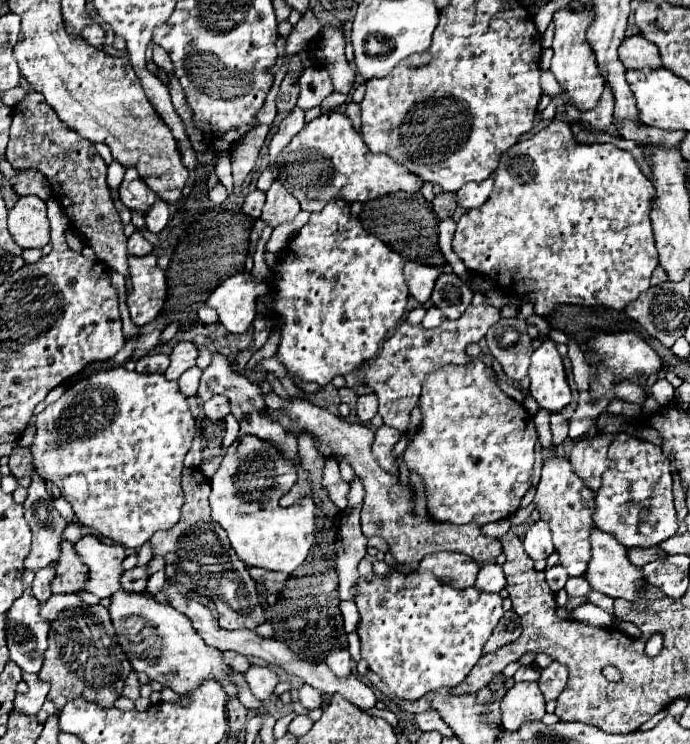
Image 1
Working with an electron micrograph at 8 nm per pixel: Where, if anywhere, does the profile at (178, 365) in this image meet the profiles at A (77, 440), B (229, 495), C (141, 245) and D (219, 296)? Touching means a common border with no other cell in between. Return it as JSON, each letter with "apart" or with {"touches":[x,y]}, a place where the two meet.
{"A":{"touches":[168,379]},"B":"apart","C":"apart","D":"apart"}

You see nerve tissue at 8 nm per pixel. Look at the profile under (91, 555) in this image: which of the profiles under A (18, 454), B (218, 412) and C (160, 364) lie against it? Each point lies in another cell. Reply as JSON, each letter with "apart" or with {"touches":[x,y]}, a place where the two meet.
{"A":"apart","B":"apart","C":"apart"}

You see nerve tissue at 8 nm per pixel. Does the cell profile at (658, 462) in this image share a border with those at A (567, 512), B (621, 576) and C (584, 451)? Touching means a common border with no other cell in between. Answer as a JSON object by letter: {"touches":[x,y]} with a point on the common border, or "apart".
{"A":{"touches":[592,509]},"B":{"touches":[611,535]},"C":{"touches":[610,463]}}

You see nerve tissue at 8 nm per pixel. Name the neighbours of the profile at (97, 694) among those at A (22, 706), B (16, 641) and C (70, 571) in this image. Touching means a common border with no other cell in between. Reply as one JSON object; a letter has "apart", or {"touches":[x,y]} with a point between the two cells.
{"A":{"touches":[46,682]},"B":{"touches":[46,637]},"C":{"touches":[64,593]}}

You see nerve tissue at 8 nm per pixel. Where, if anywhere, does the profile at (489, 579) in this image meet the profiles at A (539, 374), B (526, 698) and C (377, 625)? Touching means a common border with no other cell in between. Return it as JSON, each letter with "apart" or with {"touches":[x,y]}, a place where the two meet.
{"A":"apart","B":"apart","C":{"touches":[485,591]}}

